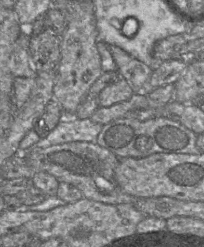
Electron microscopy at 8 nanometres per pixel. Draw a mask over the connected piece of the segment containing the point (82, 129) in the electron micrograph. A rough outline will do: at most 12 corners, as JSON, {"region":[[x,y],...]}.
{"region":[[65,116],[45,138],[20,152],[75,141],[96,143],[102,124]]}

